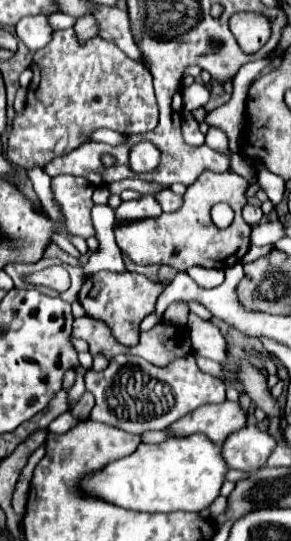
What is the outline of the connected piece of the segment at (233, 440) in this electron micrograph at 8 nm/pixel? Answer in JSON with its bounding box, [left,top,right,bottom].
[223,424,275,472]

